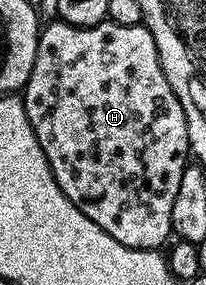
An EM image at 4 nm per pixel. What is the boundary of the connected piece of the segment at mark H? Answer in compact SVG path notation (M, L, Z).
M59 19L47 22L40 31L34 71L30 71L30 79L24 84L22 100L26 107L26 119L30 119L30 127L34 127L34 135L50 163L50 171L54 171L54 179L58 179L58 187L62 187L66 199L70 199L70 203L74 203L74 207L78 207L86 219L94 219L94 223L98 223L106 235L114 235L114 239L126 247L159 250L169 244L168 237L173 236L174 199L182 184L182 175L190 164L188 124L186 111L182 111L182 103L178 103L178 95L174 95L174 87L170 87L166 79L166 71L162 71L158 47L147 25L123 25L107 19L99 21L94 27L74 27Z

